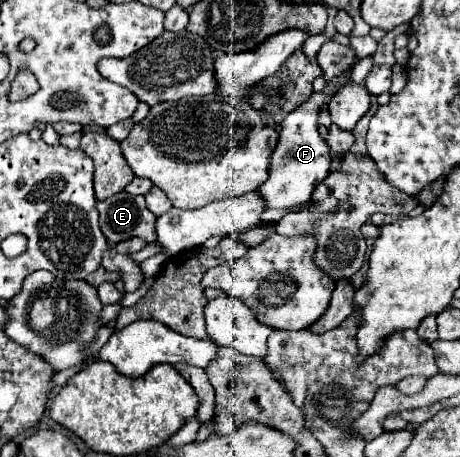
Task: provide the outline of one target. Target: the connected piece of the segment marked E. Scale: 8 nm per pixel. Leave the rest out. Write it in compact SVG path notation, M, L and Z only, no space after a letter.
M127 192L113 194L111 198L97 202L101 214L99 226L109 244L129 240L133 236L143 238L145 242L155 242L155 220L157 216L145 206L143 196L133 196Z

